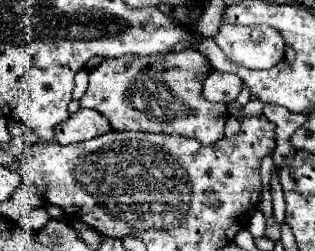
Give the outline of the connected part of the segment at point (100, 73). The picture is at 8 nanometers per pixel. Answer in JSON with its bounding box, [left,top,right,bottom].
[80,48,242,146]

